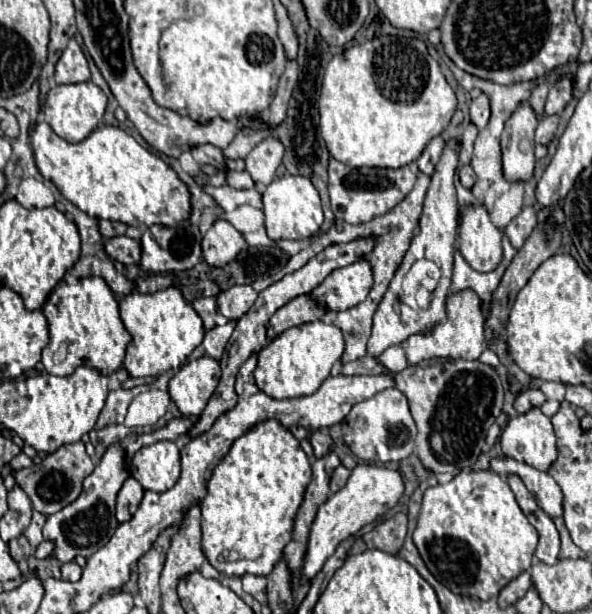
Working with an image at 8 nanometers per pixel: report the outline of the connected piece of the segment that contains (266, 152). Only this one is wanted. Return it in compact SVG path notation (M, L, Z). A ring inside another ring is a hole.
M272 135L268 139L264 139L260 145L256 145L246 161L246 171L250 173L252 181L262 189L266 185L272 183L274 173L278 169L278 165L282 163L282 155L284 155L284 147L278 139L274 139Z

